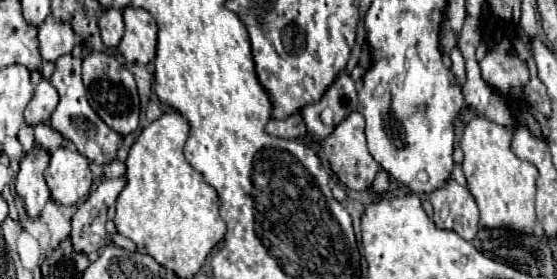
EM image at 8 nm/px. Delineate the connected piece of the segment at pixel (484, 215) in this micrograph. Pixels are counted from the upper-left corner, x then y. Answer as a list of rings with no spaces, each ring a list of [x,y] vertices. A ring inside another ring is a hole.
[[[474,113],[464,127],[460,147],[464,151],[462,169],[468,189],[480,209],[480,227],[510,227],[522,233],[532,233],[536,223],[534,183],[538,171],[532,167],[532,163],[516,157],[512,151],[512,127],[498,125],[482,113]]]

